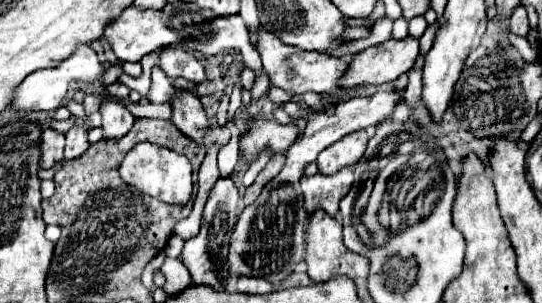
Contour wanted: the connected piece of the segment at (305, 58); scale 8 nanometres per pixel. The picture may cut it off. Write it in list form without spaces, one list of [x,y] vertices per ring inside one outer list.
[[[263,26],[255,32],[249,32],[251,44],[255,46],[255,50],[261,54],[263,60],[263,68],[269,74],[269,80],[273,86],[279,86],[291,94],[303,94],[307,90],[313,90],[317,94],[345,94],[341,92],[341,88],[337,88],[337,80],[345,74],[349,60],[347,58],[333,58],[329,54],[319,54],[319,52],[309,52],[309,50],[301,50],[301,48],[293,48],[283,44],[273,32],[265,30]]]

